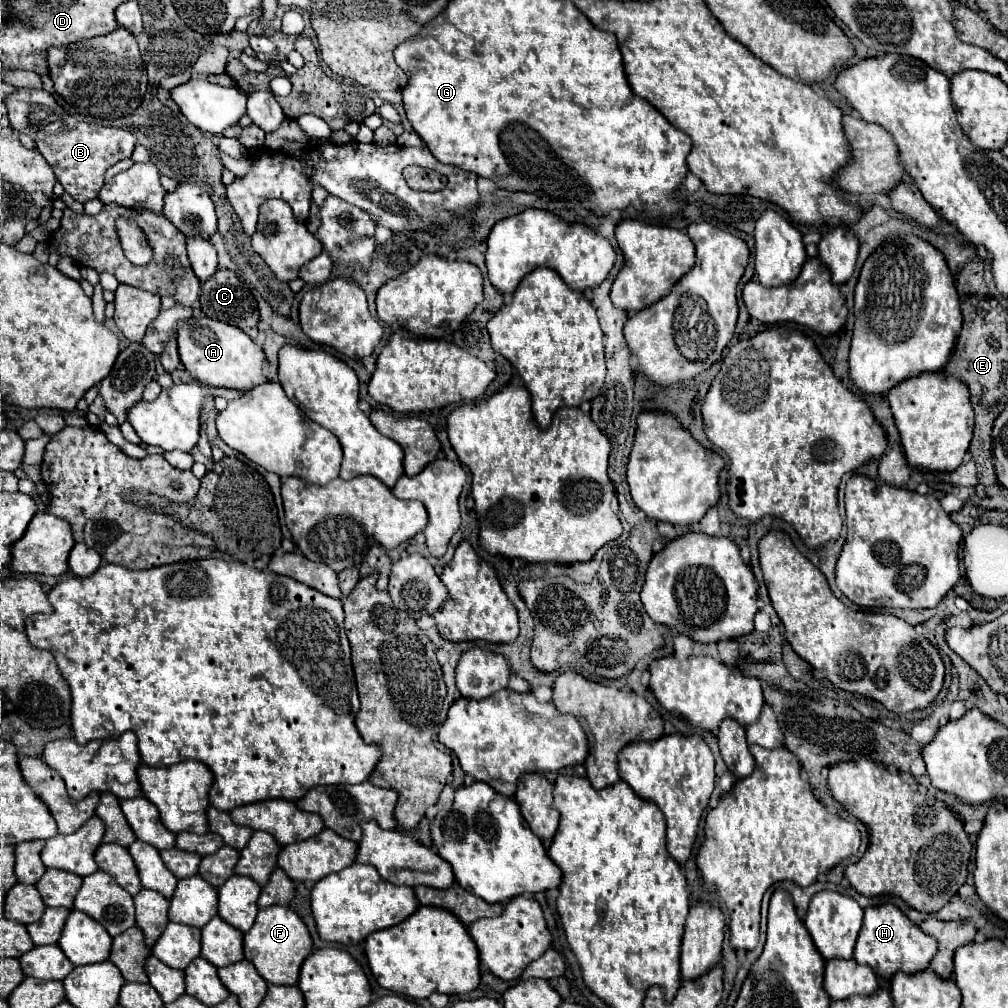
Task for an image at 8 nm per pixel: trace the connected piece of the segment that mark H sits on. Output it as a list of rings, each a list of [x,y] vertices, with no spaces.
[[[888,902],[864,908],[864,922],[854,946],[854,960],[858,960],[858,964],[870,964],[880,978],[890,978],[898,970],[914,974],[928,968],[936,948],[938,944],[930,934],[924,934],[898,906]]]

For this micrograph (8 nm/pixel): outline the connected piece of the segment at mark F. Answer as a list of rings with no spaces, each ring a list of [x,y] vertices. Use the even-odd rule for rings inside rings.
[[[284,906],[262,908],[254,926],[244,934],[244,956],[270,984],[296,984],[300,966],[312,952],[312,938],[300,916]]]

